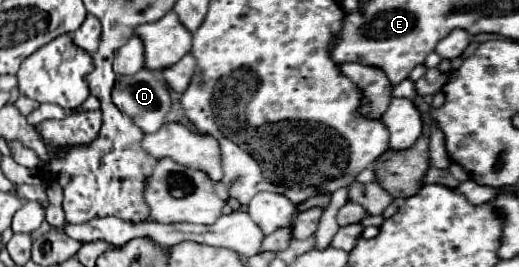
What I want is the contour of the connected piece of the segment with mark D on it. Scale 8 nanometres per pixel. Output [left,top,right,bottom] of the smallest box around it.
[112,68,172,134]

